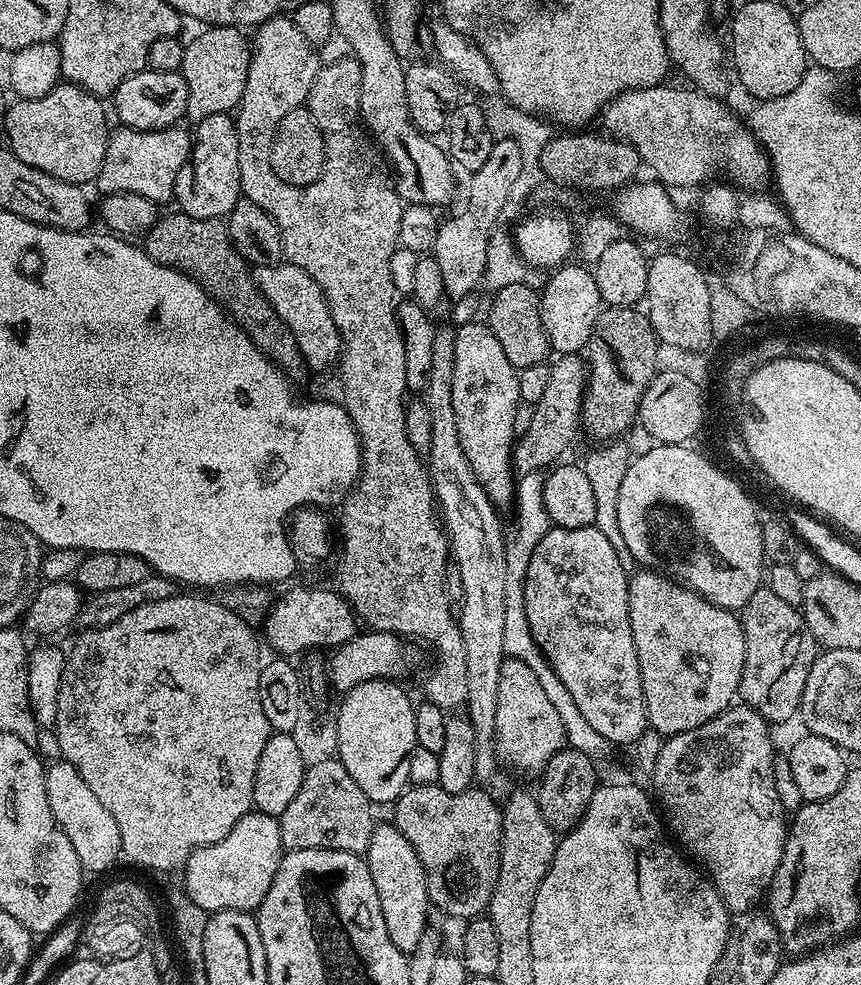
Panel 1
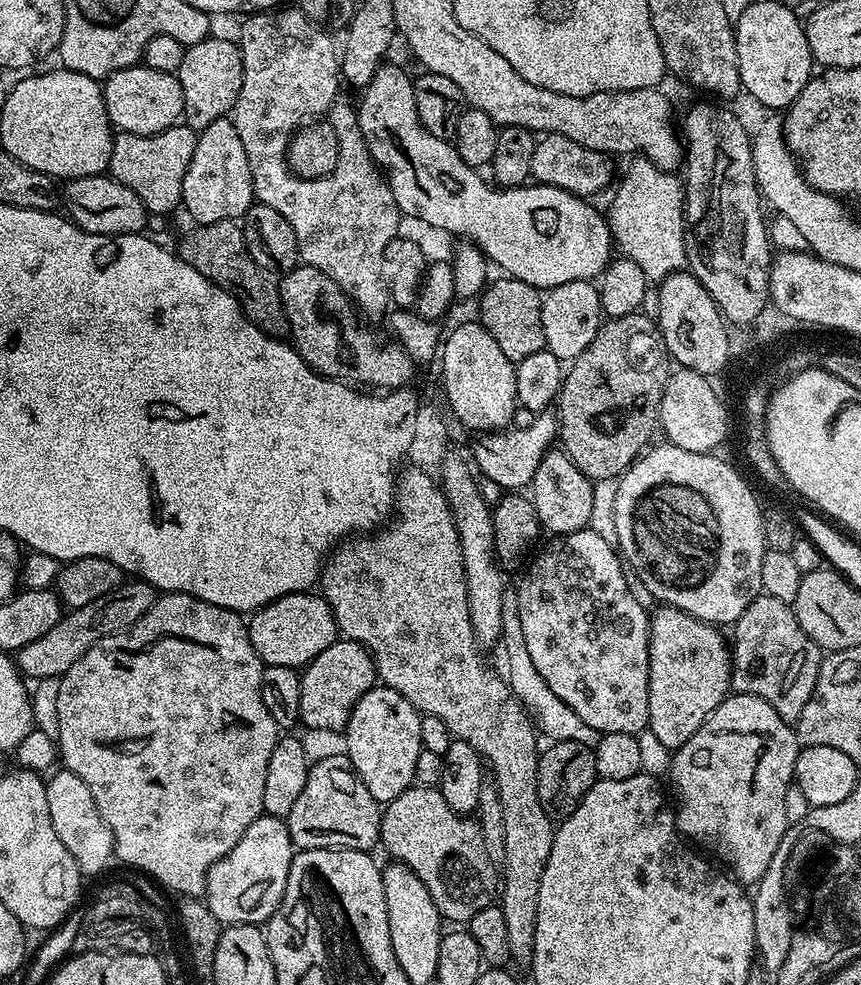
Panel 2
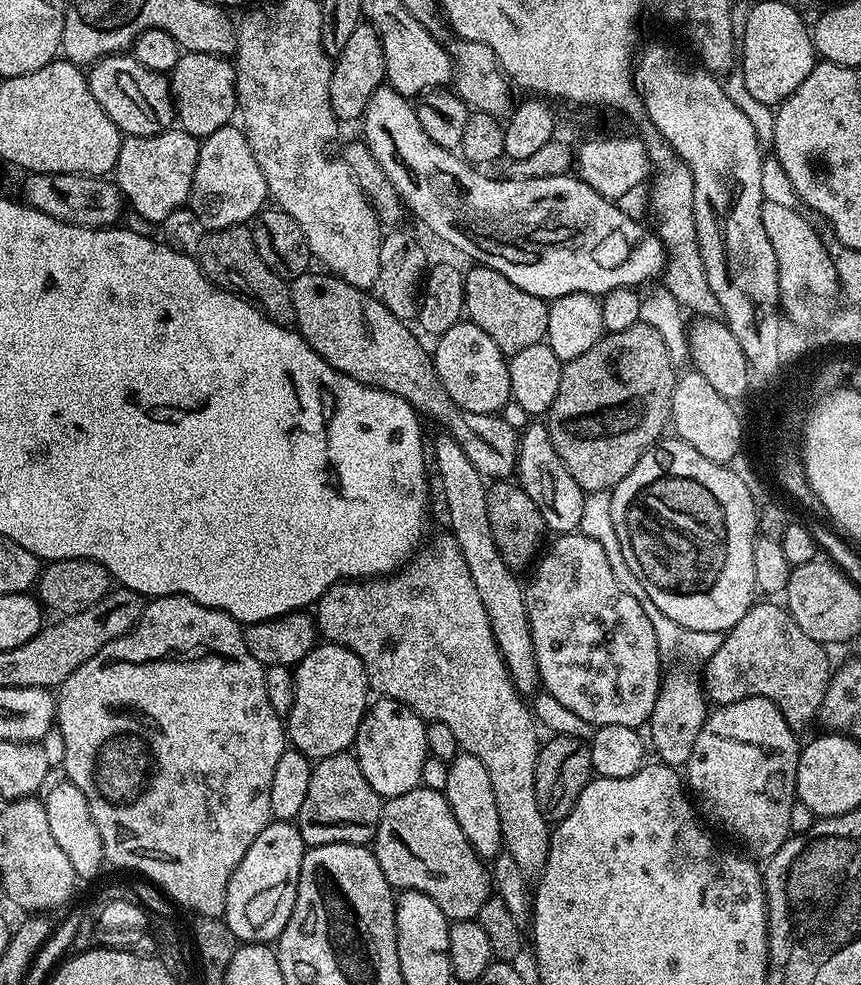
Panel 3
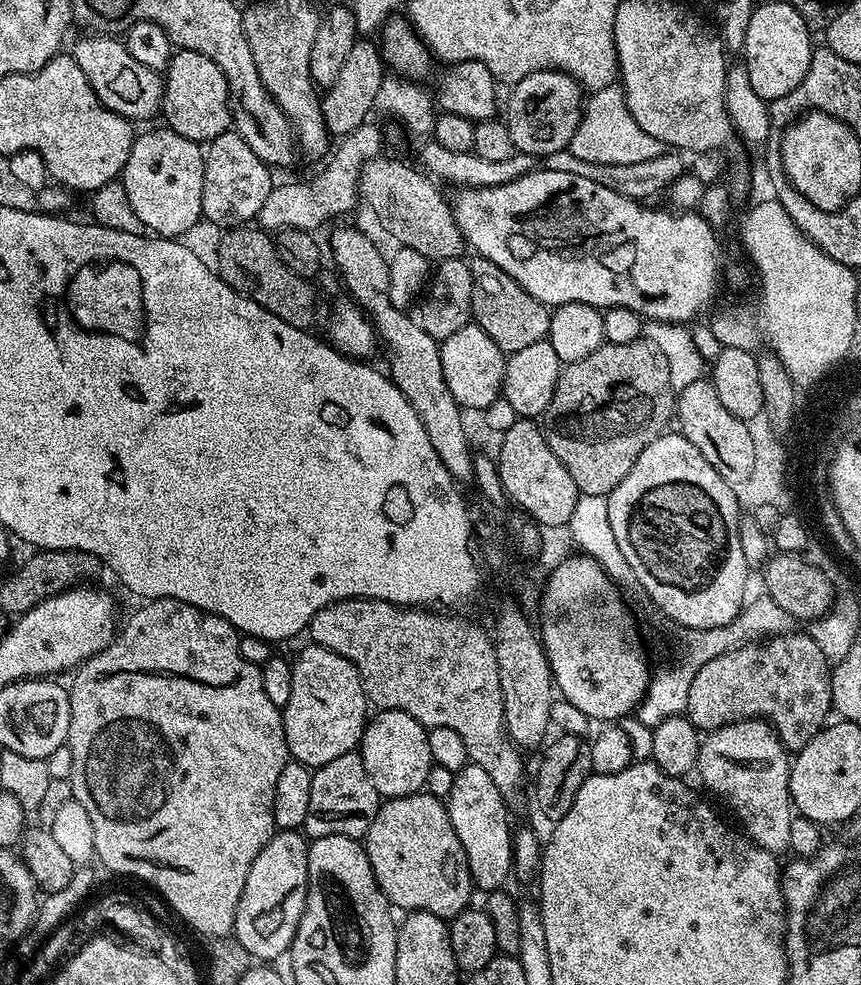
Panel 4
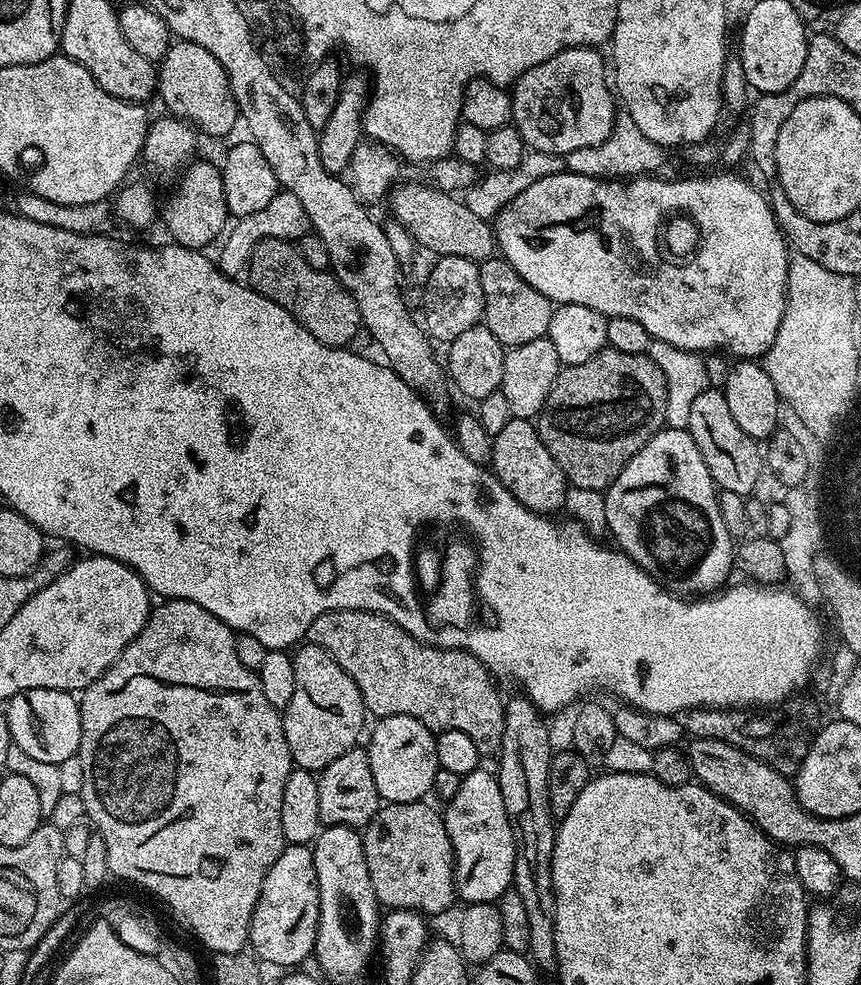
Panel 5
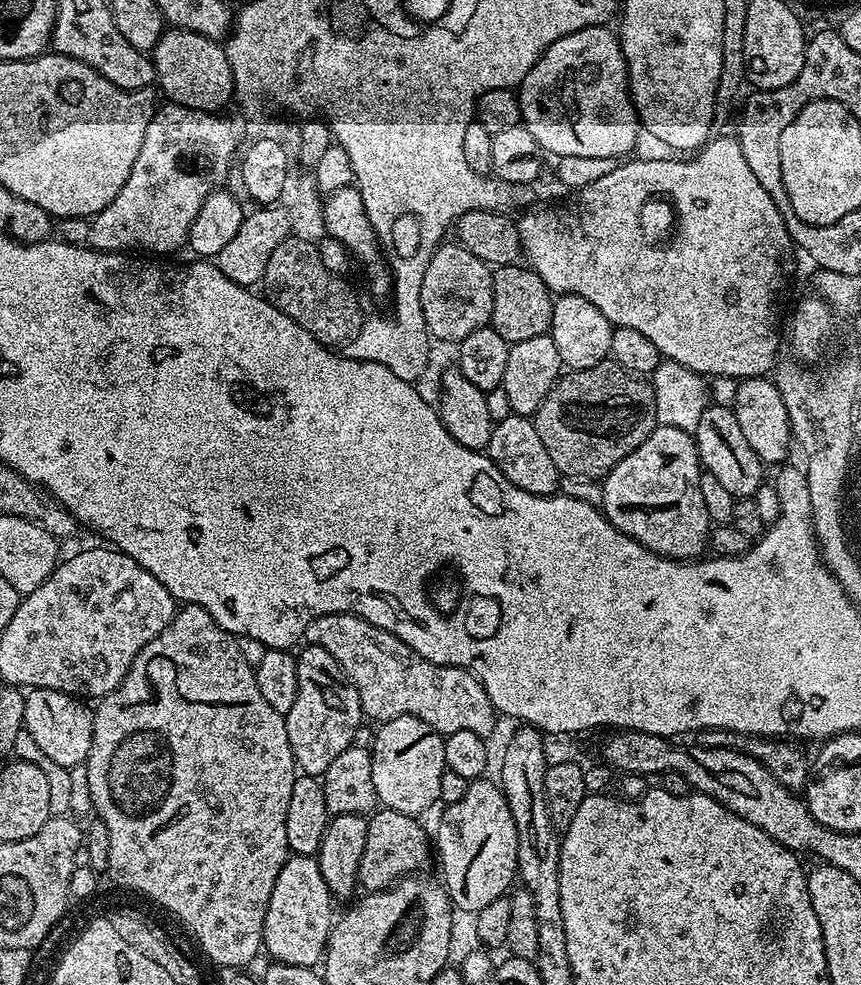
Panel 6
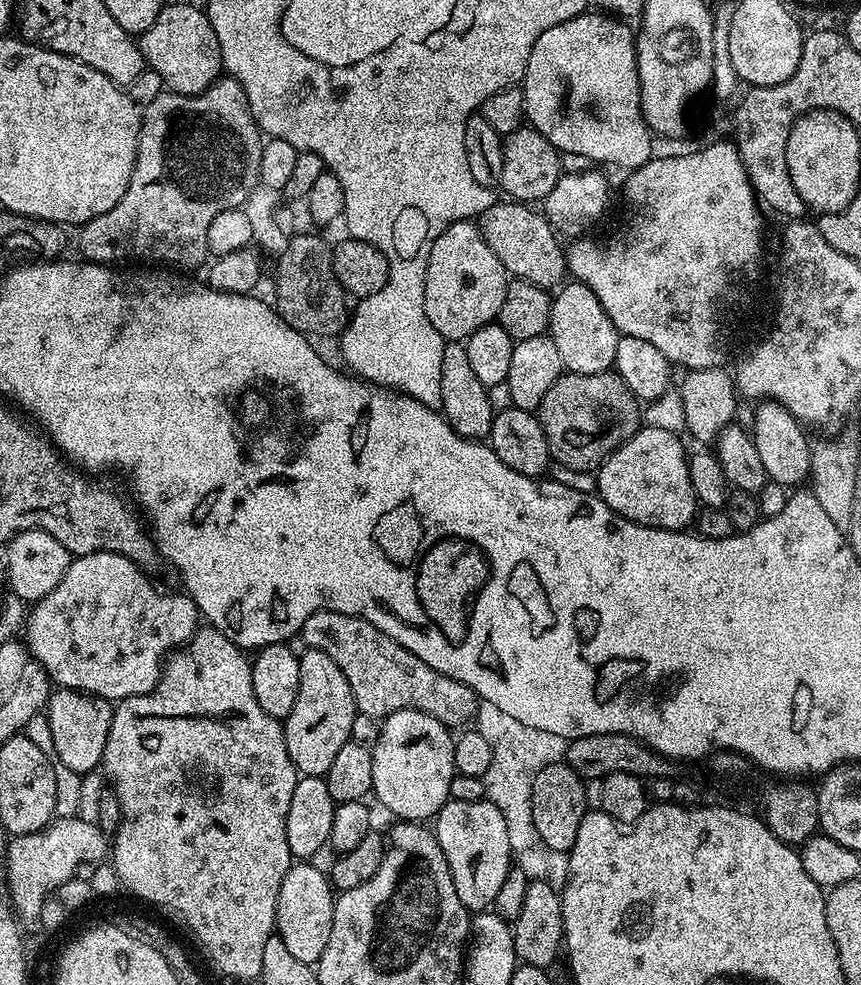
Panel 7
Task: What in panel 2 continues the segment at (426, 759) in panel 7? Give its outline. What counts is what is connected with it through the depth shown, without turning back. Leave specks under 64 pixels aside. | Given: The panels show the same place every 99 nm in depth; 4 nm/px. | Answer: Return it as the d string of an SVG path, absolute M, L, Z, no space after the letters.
M373 686L354 706L354 710L348 719L348 725L343 729L344 744L348 761L352 764L352 770L360 777L361 782L370 790L370 794L381 805L389 804L398 794L402 794L414 784L414 766L418 763L420 753L420 717L421 713L402 694L398 694L393 688Z

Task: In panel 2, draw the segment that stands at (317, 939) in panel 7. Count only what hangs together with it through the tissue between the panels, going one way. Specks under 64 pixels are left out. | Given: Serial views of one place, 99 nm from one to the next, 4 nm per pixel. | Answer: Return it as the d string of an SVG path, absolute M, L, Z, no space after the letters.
M262 814L250 822L246 834L238 838L238 846L210 866L203 895L210 914L214 914L214 918L218 918L224 926L267 925L284 897L293 855L294 845L287 823L281 817Z

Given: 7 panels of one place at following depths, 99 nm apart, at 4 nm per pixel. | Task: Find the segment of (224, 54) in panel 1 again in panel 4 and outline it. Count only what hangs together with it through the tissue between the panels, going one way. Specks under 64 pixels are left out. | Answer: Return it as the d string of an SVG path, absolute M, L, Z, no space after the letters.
M181 48L173 51L168 71L163 73L164 98L162 101L163 123L172 131L197 142L218 138L218 134L232 128L232 111L228 105L226 78L206 54Z

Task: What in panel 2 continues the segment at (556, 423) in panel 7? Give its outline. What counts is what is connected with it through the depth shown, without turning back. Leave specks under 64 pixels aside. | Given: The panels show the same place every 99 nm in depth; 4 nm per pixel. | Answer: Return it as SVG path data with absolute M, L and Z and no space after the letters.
M643 311L605 319L598 334L594 334L594 342L571 361L554 408L558 417L558 444L586 479L595 482L623 476L636 457L649 447L648 439L658 428L664 383L670 375L668 364L670 357L659 323Z

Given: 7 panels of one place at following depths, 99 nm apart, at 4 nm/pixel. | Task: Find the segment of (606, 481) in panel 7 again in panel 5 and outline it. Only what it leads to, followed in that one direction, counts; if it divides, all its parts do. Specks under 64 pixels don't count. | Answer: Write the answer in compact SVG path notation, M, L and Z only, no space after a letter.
M665 426L659 432L655 432L650 438L650 442L646 442L646 446L642 446L642 450L638 450L638 454L634 454L634 458L630 458L630 462L626 462L622 474L618 474L616 481L604 492L604 501L606 502L608 532L616 539L615 547L619 551L625 552L641 570L650 574L659 584L663 584L668 591L677 594L712 594L725 587L724 579L734 572L734 538L726 530L726 522L722 522L720 497L710 470L698 450L694 438L688 431Z

